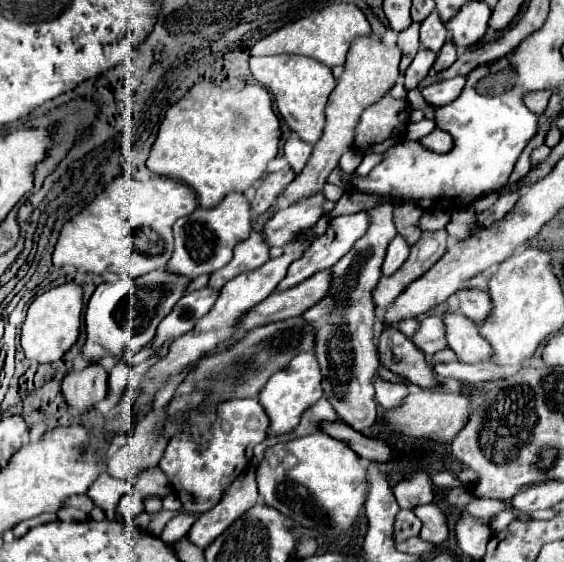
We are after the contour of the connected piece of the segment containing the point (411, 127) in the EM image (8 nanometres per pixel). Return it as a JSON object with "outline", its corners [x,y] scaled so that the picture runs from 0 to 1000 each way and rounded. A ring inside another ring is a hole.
{"outline":[[[752,210],[752,214],[738,217],[738,221],[727,217],[727,221],[723,221],[723,231],[720,231],[720,246],[723,246],[723,249],[745,249],[745,246],[759,242],[770,228],[773,228],[773,217],[762,214],[762,210]]]}

